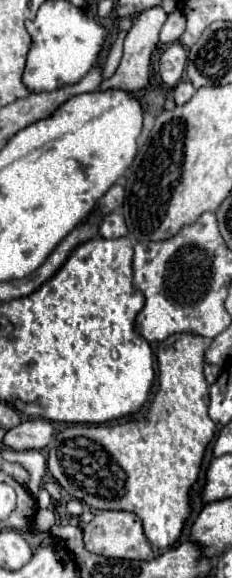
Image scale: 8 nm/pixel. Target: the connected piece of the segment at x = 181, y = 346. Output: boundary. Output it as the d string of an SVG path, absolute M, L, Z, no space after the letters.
M175 333L161 341L157 347L159 387L145 417L117 425L69 425L53 437L53 447L47 455L47 469L71 497L77 497L99 511L115 509L135 513L143 521L147 539L161 549L173 545L183 531L183 523L189 515L187 493L197 481L205 447L215 435L215 423L207 415L209 385L203 377L203 353L209 345L211 341L197 333Z

